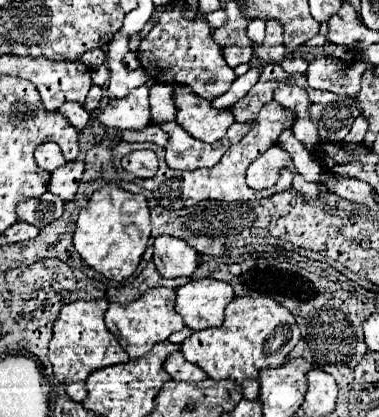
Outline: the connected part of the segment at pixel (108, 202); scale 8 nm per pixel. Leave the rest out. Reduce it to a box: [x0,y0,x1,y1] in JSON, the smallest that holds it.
[73,186,151,282]

